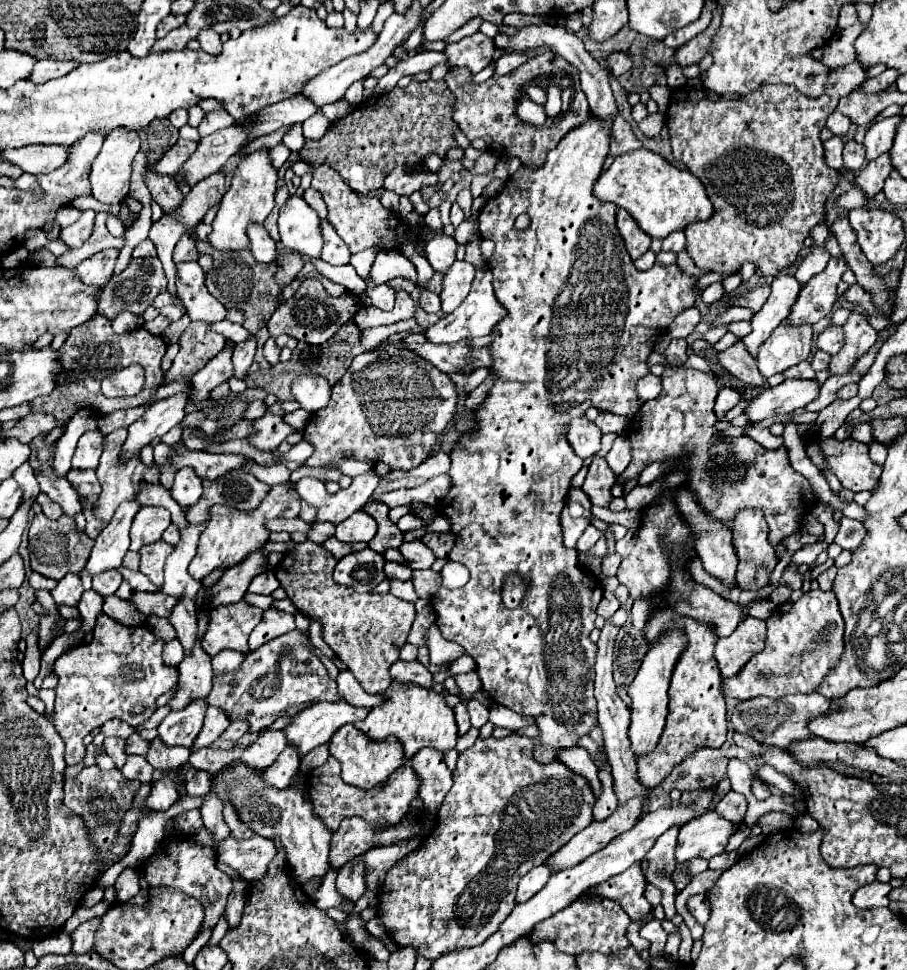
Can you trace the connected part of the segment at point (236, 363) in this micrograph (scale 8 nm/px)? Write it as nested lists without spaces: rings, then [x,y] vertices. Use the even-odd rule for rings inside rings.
[[[249,336],[245,342],[237,344],[233,350],[233,368],[235,368],[235,378],[245,378],[247,368],[253,364],[253,356],[257,350],[257,338]]]

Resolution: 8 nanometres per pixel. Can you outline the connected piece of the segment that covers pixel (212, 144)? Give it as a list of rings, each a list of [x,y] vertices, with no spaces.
[[[243,126],[223,128],[205,136],[189,160],[173,174],[175,184],[185,180],[189,186],[195,186],[195,182],[201,182],[209,174],[219,172],[227,158],[239,150],[239,142],[245,138],[247,130],[243,130]]]

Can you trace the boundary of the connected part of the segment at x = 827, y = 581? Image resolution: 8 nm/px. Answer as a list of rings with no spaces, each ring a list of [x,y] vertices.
[[[831,566],[829,570],[825,570],[825,572],[823,572],[823,574],[817,578],[817,582],[819,582],[819,588],[821,588],[821,590],[829,590],[829,588],[833,586],[835,574],[837,574],[837,566]]]

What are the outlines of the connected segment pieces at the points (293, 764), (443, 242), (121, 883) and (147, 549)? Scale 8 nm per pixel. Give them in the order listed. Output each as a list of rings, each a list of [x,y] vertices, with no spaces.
[[[285,748],[279,754],[279,758],[263,774],[263,782],[269,788],[283,790],[289,786],[289,780],[295,772],[299,772],[299,756],[295,752],[291,752],[291,748]]]
[[[427,234],[427,242],[423,246],[425,258],[433,266],[433,270],[445,274],[447,268],[455,262],[455,252],[457,252],[457,242],[453,236],[445,234]]]
[[[133,868],[123,870],[115,882],[115,890],[117,890],[117,902],[127,902],[129,898],[133,898],[139,892],[137,872]]]
[[[163,540],[147,544],[139,550],[139,554],[141,554],[139,572],[143,572],[159,588],[163,586],[163,564],[171,552],[173,552],[173,546]]]

